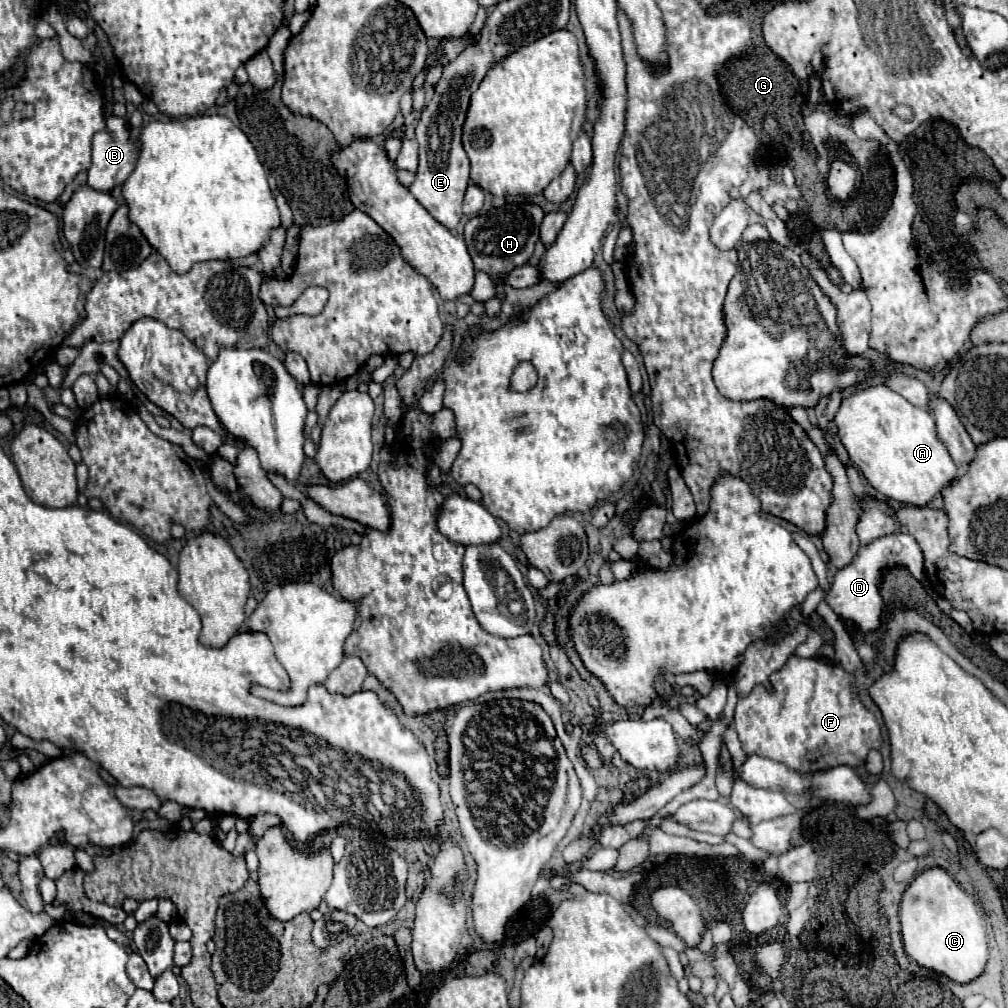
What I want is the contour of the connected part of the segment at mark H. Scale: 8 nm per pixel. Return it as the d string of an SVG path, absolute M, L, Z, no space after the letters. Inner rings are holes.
M507 203L503 207L491 209L481 217L473 217L465 225L465 243L469 255L475 263L475 271L483 271L493 279L497 285L499 277L505 277L519 265L525 265L533 255L533 247L539 241L539 227L545 213L539 205L531 203Z

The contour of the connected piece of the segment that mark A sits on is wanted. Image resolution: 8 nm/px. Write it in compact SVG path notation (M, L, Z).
M885 385L859 389L851 397L843 399L835 423L839 427L839 437L851 457L851 461L863 471L865 479L873 485L875 491L879 491L883 497L899 501L903 505L915 505L925 507L929 505L937 493L941 493L955 477L957 477L957 465L953 463L947 445L937 437L935 419L929 411L919 409L911 405L905 397L891 391Z

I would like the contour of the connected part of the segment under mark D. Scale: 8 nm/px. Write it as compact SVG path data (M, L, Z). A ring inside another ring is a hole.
M895 533L895 535L885 535L881 539L875 539L873 543L861 547L857 559L839 569L835 573L835 579L831 583L829 593L825 595L825 603L847 623L857 627L861 633L869 633L869 631L877 631L881 627L883 621L883 613L885 613L885 603L881 597L881 583L883 583L883 573L891 567L905 567L909 569L909 573L923 581L923 553L917 545L917 541L907 535L907 533Z

